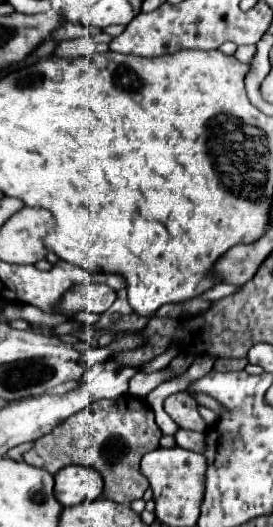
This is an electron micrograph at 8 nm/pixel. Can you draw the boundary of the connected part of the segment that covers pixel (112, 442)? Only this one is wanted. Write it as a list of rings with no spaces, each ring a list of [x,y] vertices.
[[[122,395],[118,399],[92,401],[82,411],[70,415],[70,419],[56,425],[54,431],[40,437],[34,447],[24,453],[24,461],[50,473],[72,463],[92,467],[106,483],[102,495],[110,501],[128,505],[134,499],[142,499],[148,489],[148,481],[140,473],[140,459],[146,451],[158,449],[160,437],[162,433],[154,421],[150,405],[134,395]]]

